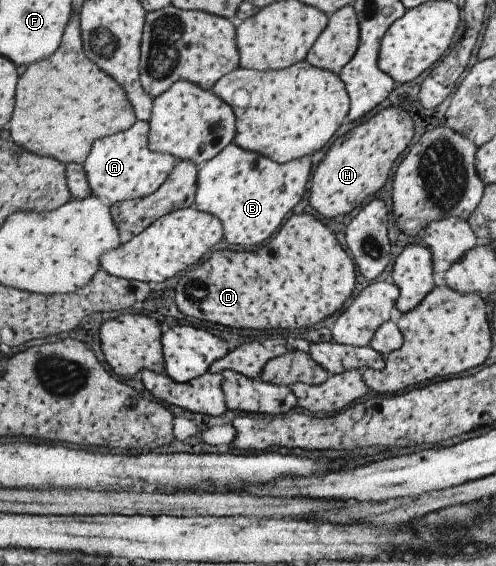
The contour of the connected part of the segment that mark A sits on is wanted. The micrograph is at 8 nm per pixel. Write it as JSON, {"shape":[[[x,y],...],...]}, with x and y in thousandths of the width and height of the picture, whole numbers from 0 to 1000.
{"shape":[[[272,214],[254,231],[194,247],[167,288],[185,346],[216,353],[224,362],[294,348],[333,323],[357,283],[343,274],[304,269],[298,260],[300,217]]]}

